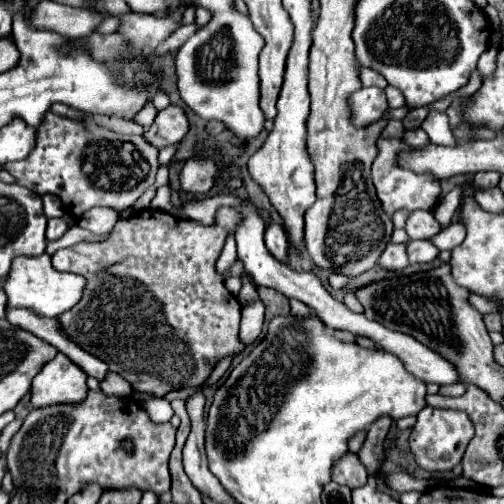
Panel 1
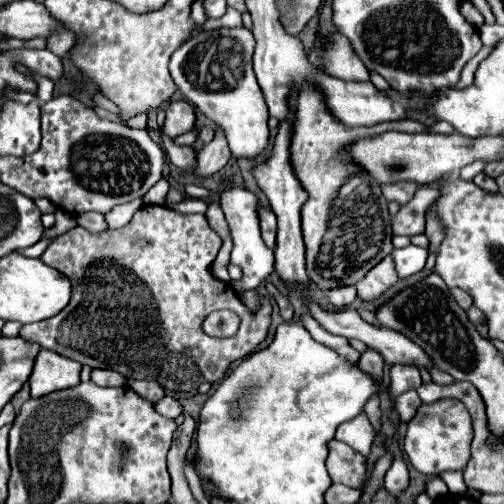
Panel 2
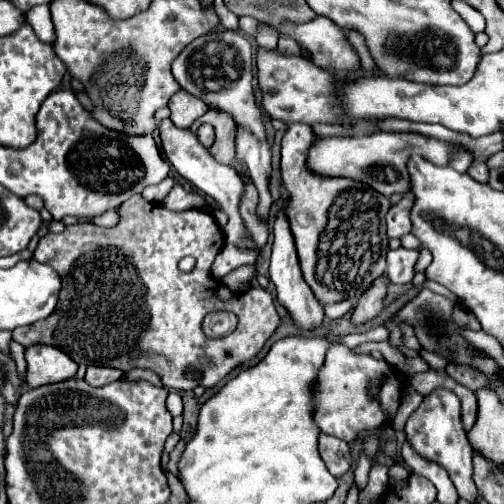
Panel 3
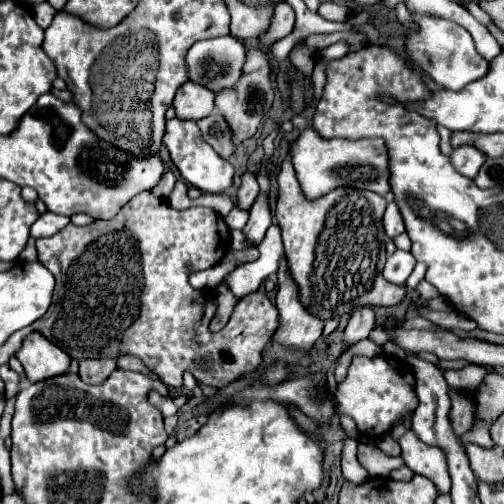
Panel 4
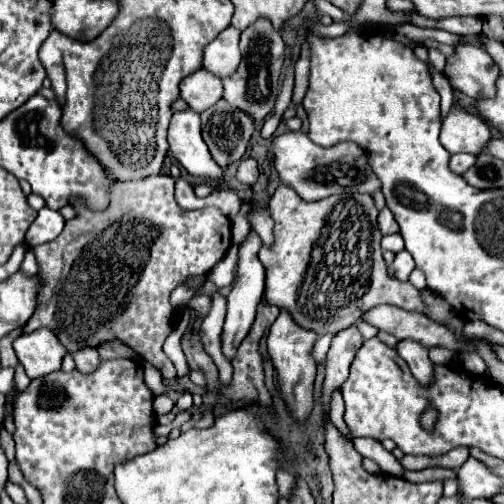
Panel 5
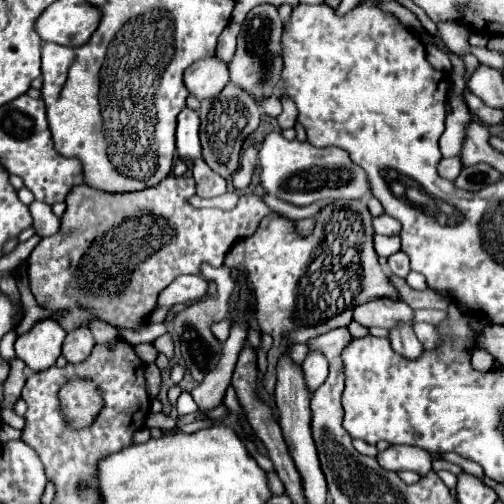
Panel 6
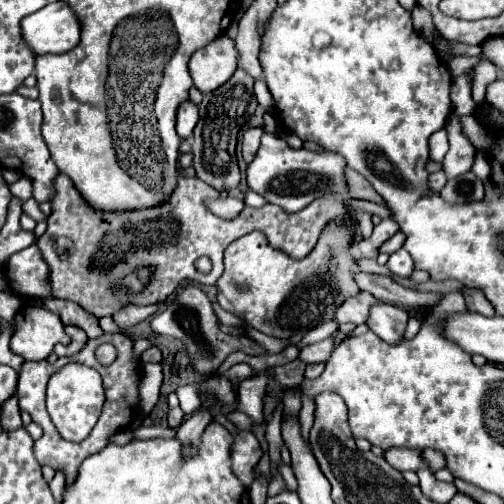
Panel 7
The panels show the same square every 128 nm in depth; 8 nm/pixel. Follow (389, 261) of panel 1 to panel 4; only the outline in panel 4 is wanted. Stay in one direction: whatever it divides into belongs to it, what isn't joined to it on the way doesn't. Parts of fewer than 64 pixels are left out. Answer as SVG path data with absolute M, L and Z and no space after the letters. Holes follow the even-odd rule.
M358 308L350 316L350 322L348 322L346 330L344 330L346 346L350 348L358 340L364 340L372 328L374 328L374 312L372 312L372 308Z

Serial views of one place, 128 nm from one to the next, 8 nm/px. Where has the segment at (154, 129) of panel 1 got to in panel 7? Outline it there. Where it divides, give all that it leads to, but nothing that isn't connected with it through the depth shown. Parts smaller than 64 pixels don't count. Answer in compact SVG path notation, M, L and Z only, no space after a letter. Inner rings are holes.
M228 34L218 36L212 44L196 50L190 58L190 76L200 92L222 86L236 70L236 46Z

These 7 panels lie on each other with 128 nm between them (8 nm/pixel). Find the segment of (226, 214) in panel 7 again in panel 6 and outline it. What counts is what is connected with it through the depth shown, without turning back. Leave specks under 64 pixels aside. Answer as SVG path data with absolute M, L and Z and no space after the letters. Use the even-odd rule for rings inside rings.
M226 192L222 196L216 198L200 198L200 196L192 196L190 204L194 208L220 208L220 210L232 210L238 204L238 194L234 192Z

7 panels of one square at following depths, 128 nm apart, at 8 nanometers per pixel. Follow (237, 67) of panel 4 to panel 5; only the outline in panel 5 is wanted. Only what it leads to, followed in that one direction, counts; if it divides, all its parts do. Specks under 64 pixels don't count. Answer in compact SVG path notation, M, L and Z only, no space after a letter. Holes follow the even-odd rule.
M228 26L224 32L220 32L218 38L212 40L204 48L202 68L210 70L212 74L216 74L220 78L232 74L240 62L238 40L240 40L240 30L236 30L232 26Z

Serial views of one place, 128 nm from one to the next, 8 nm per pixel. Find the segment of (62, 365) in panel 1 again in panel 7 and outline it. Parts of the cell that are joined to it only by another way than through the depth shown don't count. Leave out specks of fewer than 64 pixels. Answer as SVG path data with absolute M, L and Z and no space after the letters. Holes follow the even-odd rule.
M24 306L14 316L16 330L10 340L10 350L24 360L44 360L54 344L64 340L64 324L60 318L42 306Z

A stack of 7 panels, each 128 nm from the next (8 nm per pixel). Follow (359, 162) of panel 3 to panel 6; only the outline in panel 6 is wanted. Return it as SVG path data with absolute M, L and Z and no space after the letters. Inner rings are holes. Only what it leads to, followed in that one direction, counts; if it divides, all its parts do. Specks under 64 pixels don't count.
M270 132L260 148L260 184L262 188L294 206L308 206L318 200L352 200L368 190L366 174L342 148L316 148L310 142L286 140L280 132Z

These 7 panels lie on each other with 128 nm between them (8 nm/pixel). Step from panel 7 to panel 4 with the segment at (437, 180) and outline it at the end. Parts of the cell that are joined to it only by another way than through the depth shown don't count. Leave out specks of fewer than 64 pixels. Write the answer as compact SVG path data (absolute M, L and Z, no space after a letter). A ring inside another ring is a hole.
M460 146L460 148L456 148L456 150L452 152L450 160L452 160L452 166L454 166L460 174L464 174L464 176L468 176L468 178L474 178L476 172L480 170L480 166L484 164L486 156L484 156L480 150L472 148L472 146Z

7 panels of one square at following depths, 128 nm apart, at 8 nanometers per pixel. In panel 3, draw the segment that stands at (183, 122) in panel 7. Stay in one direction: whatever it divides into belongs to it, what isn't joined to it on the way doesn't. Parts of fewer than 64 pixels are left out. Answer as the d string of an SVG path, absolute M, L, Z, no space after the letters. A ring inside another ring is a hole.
M170 118L160 122L160 140L162 140L162 150L164 150L166 158L170 160L170 164L176 168L176 172L180 176L184 176L188 182L192 182L196 188L200 188L206 196L214 198L218 202L218 206L228 214L228 224L224 226L226 240L236 246L242 246L242 248L256 248L256 244L250 242L250 238L244 230L242 218L238 214L238 202L240 202L240 194L244 190L244 182L236 174L236 170L232 166L216 162L216 158L208 152L208 148L204 148L200 144L200 140L196 140L196 132L192 132L190 128L176 128Z

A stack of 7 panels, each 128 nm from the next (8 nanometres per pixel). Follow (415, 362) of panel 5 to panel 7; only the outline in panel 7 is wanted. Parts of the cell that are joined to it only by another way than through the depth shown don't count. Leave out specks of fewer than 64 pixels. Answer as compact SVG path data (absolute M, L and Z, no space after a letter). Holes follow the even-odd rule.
M372 304L368 312L366 326L378 334L386 342L400 342L404 338L404 328L408 322L408 312L402 308L396 308L392 304Z

